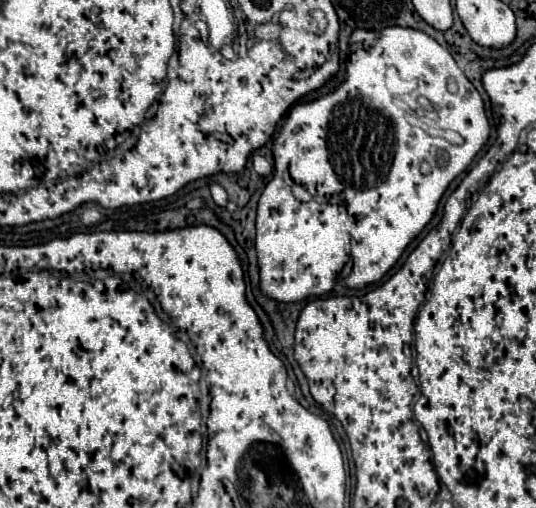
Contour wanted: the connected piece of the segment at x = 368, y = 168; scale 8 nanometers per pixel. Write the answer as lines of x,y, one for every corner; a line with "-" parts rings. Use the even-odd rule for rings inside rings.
400,26
382,32
354,30
350,36
346,80
332,94
304,106
294,106
274,140
274,174
256,210
260,292
278,302
300,302
312,296
324,296
332,292
346,262
352,262
352,272
346,276
350,288
358,290
378,282
398,262
404,248
424,230
448,184
470,166
488,138
490,122
478,90
458,68
452,54
434,38
420,30
-
390,66
398,70
400,78
418,80
416,94
438,106
442,128
456,130
464,138
462,146
450,146
406,120
406,110
398,106
396,96
386,88
386,68
-
450,78
458,86
454,94
446,88
-
422,162
428,162
430,170
420,170
-
342,200
346,200
346,206
332,204

